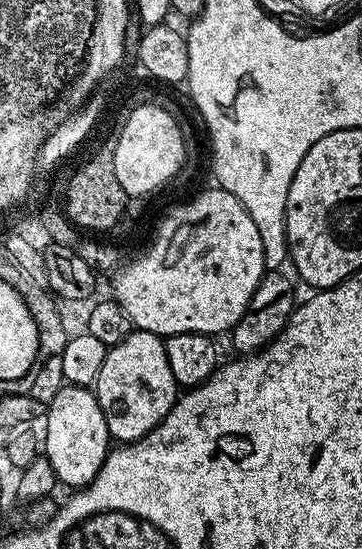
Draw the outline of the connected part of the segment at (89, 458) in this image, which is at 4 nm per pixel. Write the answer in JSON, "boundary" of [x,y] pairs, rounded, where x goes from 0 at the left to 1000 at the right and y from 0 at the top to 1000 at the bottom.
{"boundary":[[[185,698],[144,725],[144,732],[124,745],[122,767],[127,765],[127,794],[122,787],[122,829],[127,840],[144,849],[152,876],[163,883],[185,882],[193,893],[213,893],[251,882],[276,856],[276,849],[293,840],[293,825],[307,821],[309,803],[298,769],[287,769],[287,747],[276,747],[276,732],[262,725],[246,705]]]}

